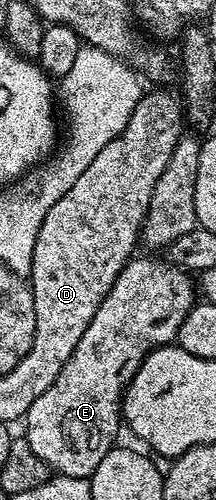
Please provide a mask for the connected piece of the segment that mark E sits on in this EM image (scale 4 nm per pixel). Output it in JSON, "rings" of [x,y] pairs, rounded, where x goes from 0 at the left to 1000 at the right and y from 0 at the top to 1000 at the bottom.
{"rings":[[[611,516],[556,540],[537,564],[519,564],[519,580],[463,604],[463,620],[426,628],[426,644],[407,644],[407,660],[352,684],[352,700],[333,700],[333,716],[296,724],[296,740],[259,748],[259,764],[148,804],[120,822],[111,876],[167,908],[273,952],[329,952],[394,960],[426,952],[463,920],[532,894],[528,870],[546,864],[546,848],[569,846],[565,794],[583,778],[639,746],[639,734],[676,722],[676,710],[713,698],[782,690],[819,674],[833,652],[880,618],[907,606],[907,568],[884,546],[810,536],[764,518],[639,520]]]}

